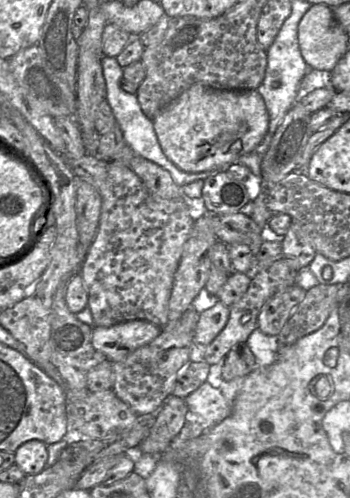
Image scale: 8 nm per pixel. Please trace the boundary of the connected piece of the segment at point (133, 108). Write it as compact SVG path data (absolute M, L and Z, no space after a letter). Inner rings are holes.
M102 56L102 70L106 83L107 101L117 124L120 126L126 145L131 148L135 155L139 155L163 167L170 173L173 182L180 187L196 180L205 180L220 172L220 170L209 170L199 173L189 173L182 171L174 165L163 153L155 133L153 122L142 111L137 96L127 93L121 88L123 68L118 63L116 57Z

